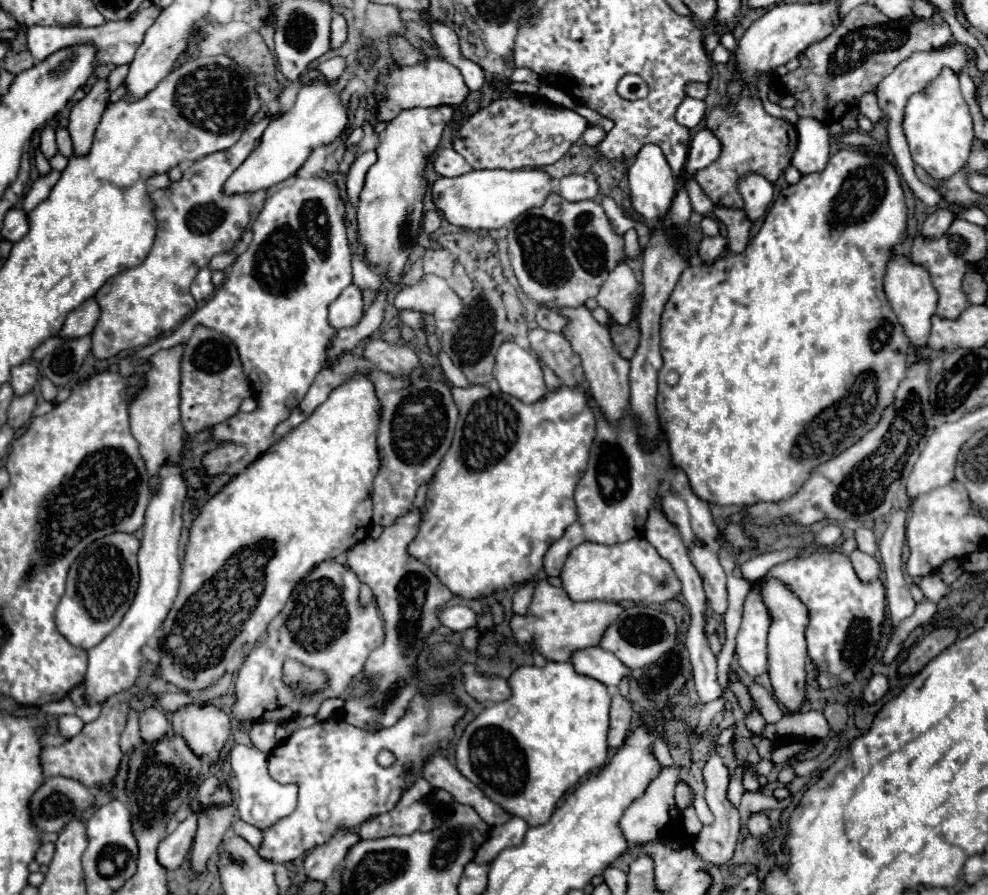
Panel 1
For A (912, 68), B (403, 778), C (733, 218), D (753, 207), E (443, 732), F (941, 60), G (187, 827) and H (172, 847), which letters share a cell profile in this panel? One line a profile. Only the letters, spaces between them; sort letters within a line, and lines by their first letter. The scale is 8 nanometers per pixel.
A F
B E
C
D
G H

